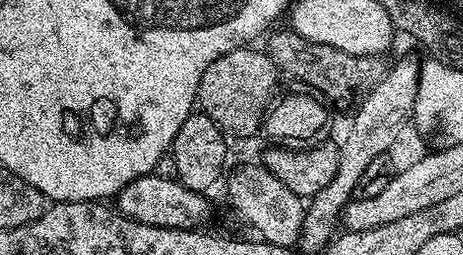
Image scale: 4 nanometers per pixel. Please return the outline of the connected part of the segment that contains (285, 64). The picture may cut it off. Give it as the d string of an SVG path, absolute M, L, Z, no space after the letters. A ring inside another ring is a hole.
M292 28L279 29L275 30L276 34L273 32L267 38L269 39L268 46L266 46L268 58L275 63L281 74L289 73L290 76L297 77L304 84L301 86L323 95L329 102L348 101L355 93L363 95L376 86L378 79L382 79L386 68L383 56L355 57L347 54L346 51L338 50L337 47L310 42L309 39L296 34Z

